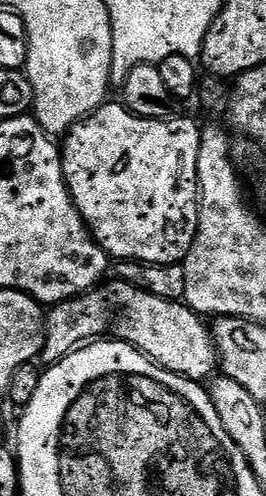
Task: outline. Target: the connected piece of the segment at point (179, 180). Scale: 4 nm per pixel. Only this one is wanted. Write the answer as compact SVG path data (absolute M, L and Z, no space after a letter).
M102 103L64 136L60 144L61 164L69 196L84 217L93 239L114 260L181 263L197 235L197 162L202 128L198 120L186 117L174 117L168 121L140 119L128 107L117 103Z

